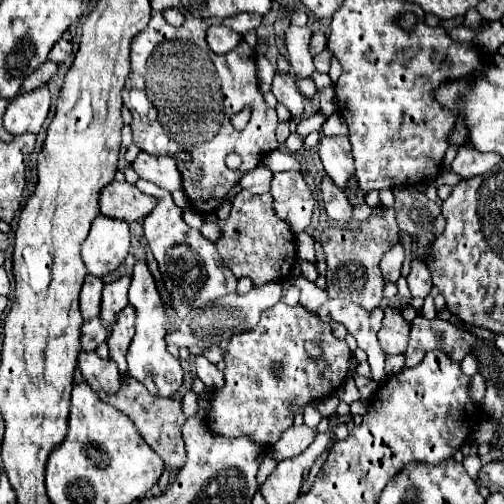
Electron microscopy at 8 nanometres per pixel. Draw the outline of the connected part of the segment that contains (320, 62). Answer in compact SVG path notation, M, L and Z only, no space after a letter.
M325 49L322 53L316 55L313 59L315 70L320 73L328 73L332 56L333 54L329 49Z

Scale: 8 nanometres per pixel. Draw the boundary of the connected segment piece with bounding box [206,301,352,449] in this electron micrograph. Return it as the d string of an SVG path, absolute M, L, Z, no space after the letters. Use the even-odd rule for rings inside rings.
M284 301L270 307L260 317L260 323L246 333L238 333L230 339L224 353L224 387L214 389L210 399L210 411L206 415L208 429L224 437L248 435L260 447L274 445L280 435L292 427L292 407L312 403L320 397L332 395L346 379L350 349L346 341L336 339L330 333L330 325L320 319L318 313L296 305L290 307ZM306 339L320 339L324 351L324 365L310 359L302 349ZM282 363L282 373L274 375L274 365Z

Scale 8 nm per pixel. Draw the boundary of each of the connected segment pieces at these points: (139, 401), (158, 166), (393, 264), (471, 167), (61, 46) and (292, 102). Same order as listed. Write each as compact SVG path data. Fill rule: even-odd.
M130 375L122 381L122 387L116 395L106 395L104 391L98 391L98 395L100 395L100 399L114 405L116 409L120 409L124 415L128 415L134 421L140 435L162 457L162 461L170 469L180 469L184 465L186 453L184 453L184 441L182 441L182 425L184 425L186 417L180 409L180 399L178 397L164 399L164 397L158 397L158 395L152 395L152 393L148 393L148 389L142 383L138 383Z
M140 151L136 161L132 163L132 167L142 179L152 181L154 185L158 185L170 193L180 189L180 171L176 167L174 157L154 157L154 155Z
M396 243L396 245L382 257L380 269L382 269L382 275L384 275L386 281L398 281L404 257L406 257L406 251L404 251L404 245L402 245L402 243Z
M466 143L466 145L462 145L458 149L456 159L452 161L452 171L458 173L460 177L468 179L468 177L476 177L476 175L486 173L488 169L492 169L500 161L502 161L500 155L476 151L476 147L472 147L470 143Z
M60 39L60 41L58 41L58 43L52 47L52 51L50 51L48 59L60 65L60 63L68 61L68 59L70 59L70 55L72 55L72 43L70 43L70 41Z
M276 69L274 73L274 83L272 83L272 93L276 95L278 103L286 105L292 113L292 117L298 117L304 111L304 103L302 103L302 95L292 79L292 75L282 73Z

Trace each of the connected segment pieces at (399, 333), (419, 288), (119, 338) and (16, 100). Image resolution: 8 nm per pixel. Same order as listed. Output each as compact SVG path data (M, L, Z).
M386 307L382 329L378 333L384 353L386 355L404 353L408 347L408 335L410 335L410 323L404 319L402 311L396 307Z
M422 259L412 261L412 269L410 269L410 275L406 279L408 279L408 289L410 289L412 297L426 297L432 289L430 271Z
M124 307L124 311L118 315L116 325L110 331L108 337L108 349L110 349L110 359L116 361L120 375L128 375L126 367L126 351L134 335L134 321L136 321L136 309L134 307Z
M40 85L30 93L18 93L10 99L4 111L4 127L12 135L20 133L38 133L42 123L48 117L50 109L50 91L48 85Z

